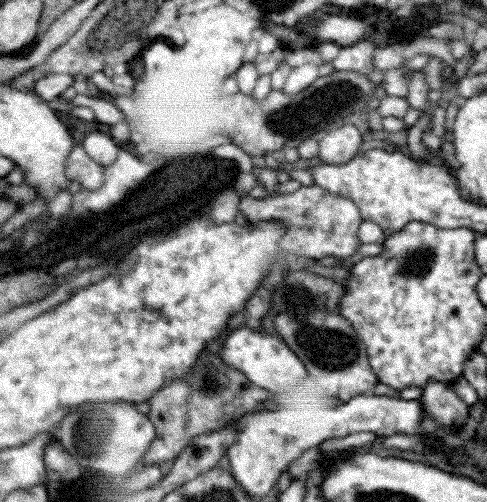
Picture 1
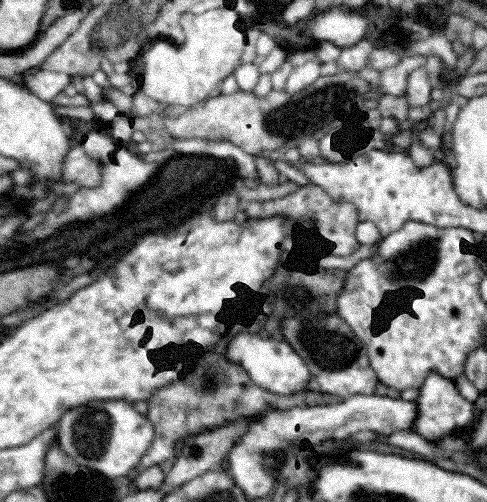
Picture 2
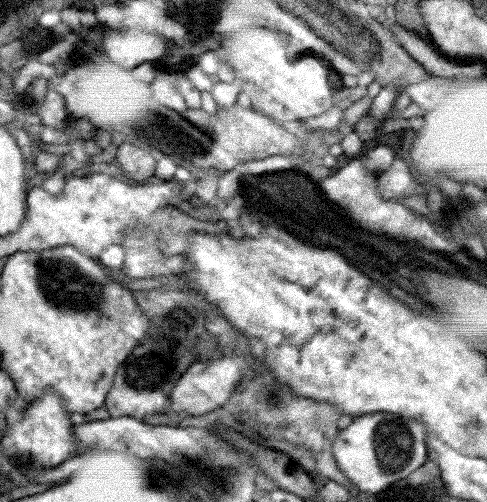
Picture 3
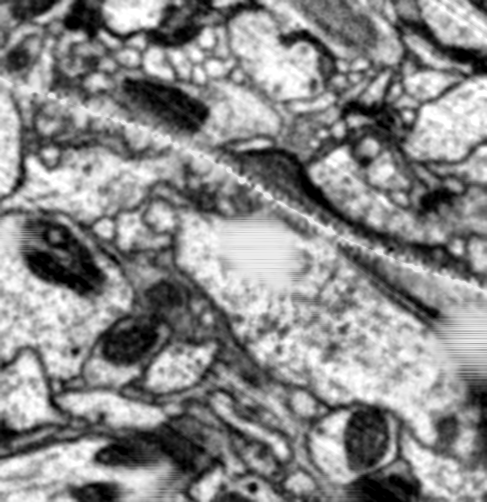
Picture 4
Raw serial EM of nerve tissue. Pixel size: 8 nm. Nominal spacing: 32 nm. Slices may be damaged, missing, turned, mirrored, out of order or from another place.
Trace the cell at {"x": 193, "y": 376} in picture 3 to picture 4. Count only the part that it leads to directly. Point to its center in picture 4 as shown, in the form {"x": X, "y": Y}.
{"x": 183, "y": 364}

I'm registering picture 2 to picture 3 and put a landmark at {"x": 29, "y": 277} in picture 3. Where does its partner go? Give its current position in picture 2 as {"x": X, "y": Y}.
{"x": 449, "y": 252}

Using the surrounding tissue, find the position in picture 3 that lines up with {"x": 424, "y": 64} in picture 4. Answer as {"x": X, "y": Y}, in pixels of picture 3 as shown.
{"x": 431, "y": 71}

